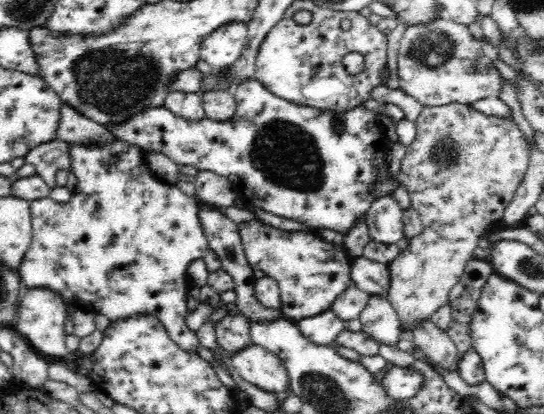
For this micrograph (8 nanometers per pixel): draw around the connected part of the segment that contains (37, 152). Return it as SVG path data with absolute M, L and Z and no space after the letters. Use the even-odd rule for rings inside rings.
M60 139L40 144L24 154L24 160L35 166L35 174L41 176L51 188L56 188L58 183L55 176L59 170L72 172L72 161L70 156L71 144Z

